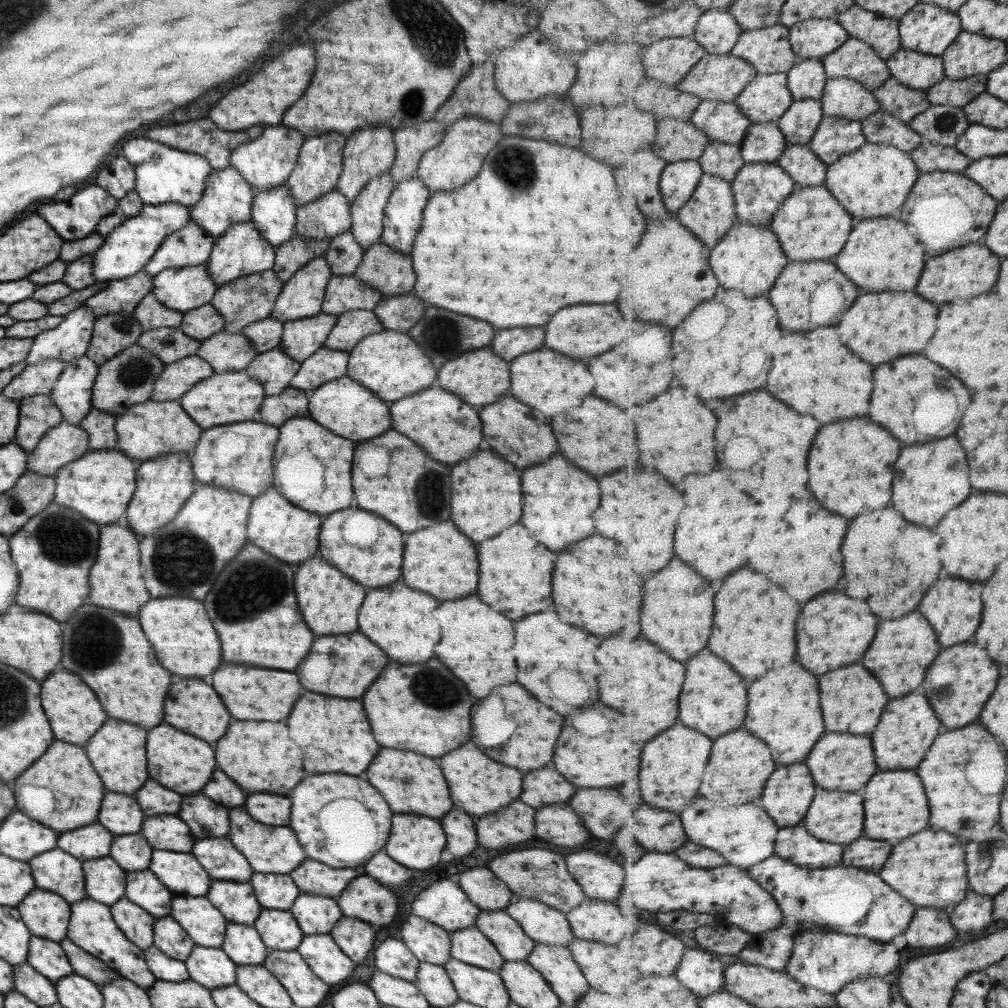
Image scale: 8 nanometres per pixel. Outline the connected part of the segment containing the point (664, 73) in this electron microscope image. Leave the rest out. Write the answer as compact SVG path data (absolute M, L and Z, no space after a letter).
M664 38L644 46L642 63L647 78L676 86L706 55L706 50L693 38Z

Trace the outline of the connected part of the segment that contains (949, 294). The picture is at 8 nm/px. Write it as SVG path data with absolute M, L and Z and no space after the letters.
M983 242L971 244L959 250L950 250L941 256L935 256L926 264L927 270L923 272L923 278L917 286L917 294L923 298L935 302L935 304L949 304L957 298L975 298L983 292L989 292L995 282L999 280L1001 272L1001 258L987 250L988 246Z

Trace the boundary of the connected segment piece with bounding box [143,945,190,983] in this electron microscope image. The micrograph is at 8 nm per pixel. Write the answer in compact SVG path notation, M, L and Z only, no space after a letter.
M153 945L143 950L143 952L147 968L157 981L175 983L190 980L184 962L165 956Z

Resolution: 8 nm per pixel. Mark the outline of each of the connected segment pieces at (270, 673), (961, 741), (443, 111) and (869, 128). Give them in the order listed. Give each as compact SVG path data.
M221 664L211 676L211 688L219 694L225 708L235 720L267 720L279 722L287 718L293 702L301 694L297 676L281 670L263 670L253 666Z
M981 724L941 734L917 770L917 774L921 774L921 778L923 778L923 786L927 786L927 796L931 802L931 828L957 834L965 842L983 838L983 834L989 832L1001 818L1003 794L995 794L995 796L979 794L975 790L975 786L971 786L971 782L967 780L965 770L963 770L967 766L969 758L979 748L981 740L995 740L995 736Z
M487 59L481 64L472 64L469 72L455 85L450 97L436 110L432 120L442 124L445 129L464 116L477 116L498 124L509 106L507 100L495 90L494 63Z
M882 109L865 118L862 129L868 142L893 144L909 154L925 140L924 136L913 130L908 123Z

